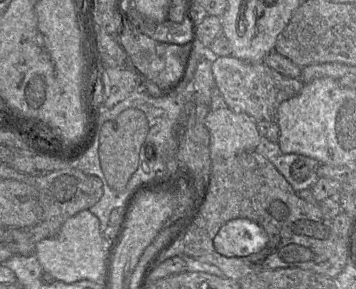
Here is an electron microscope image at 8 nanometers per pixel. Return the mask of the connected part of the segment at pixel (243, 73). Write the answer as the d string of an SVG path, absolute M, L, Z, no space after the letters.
M233 56L214 58L212 63L212 72L216 85L227 107L235 112L247 114L254 121L275 121L275 115L279 105L297 95L304 85L300 78L283 76L268 67L264 62L253 64L244 62Z

